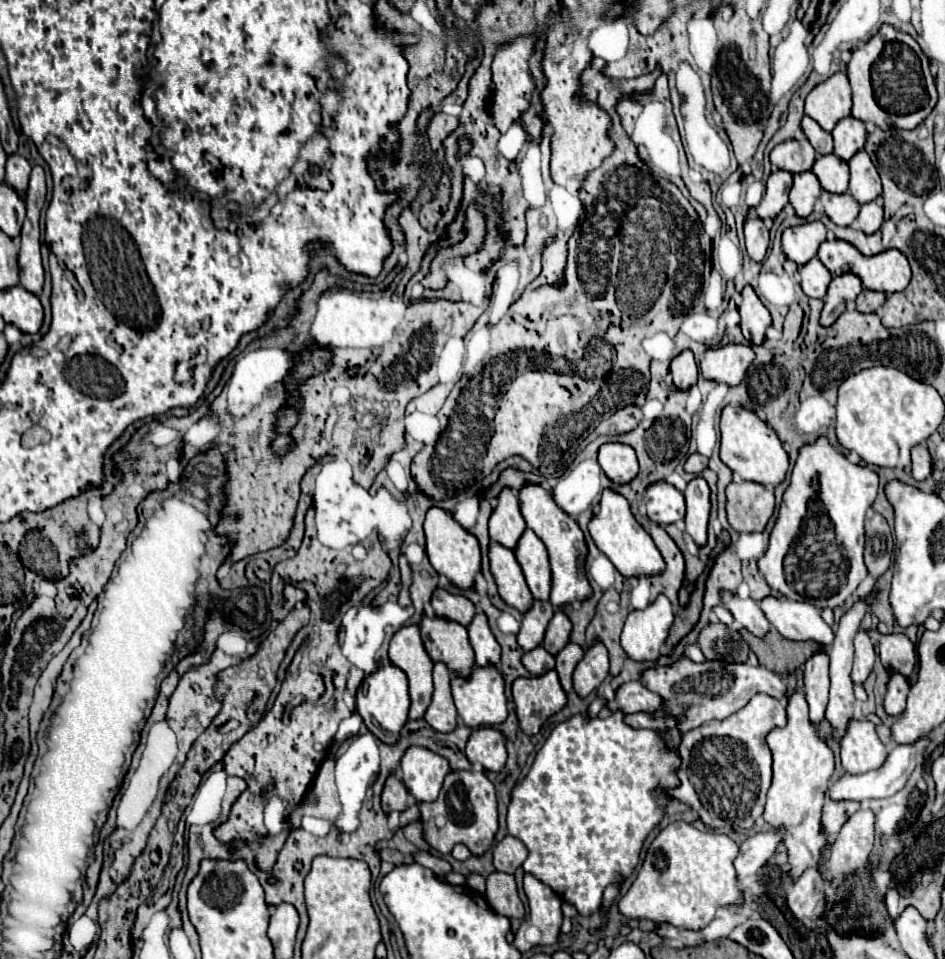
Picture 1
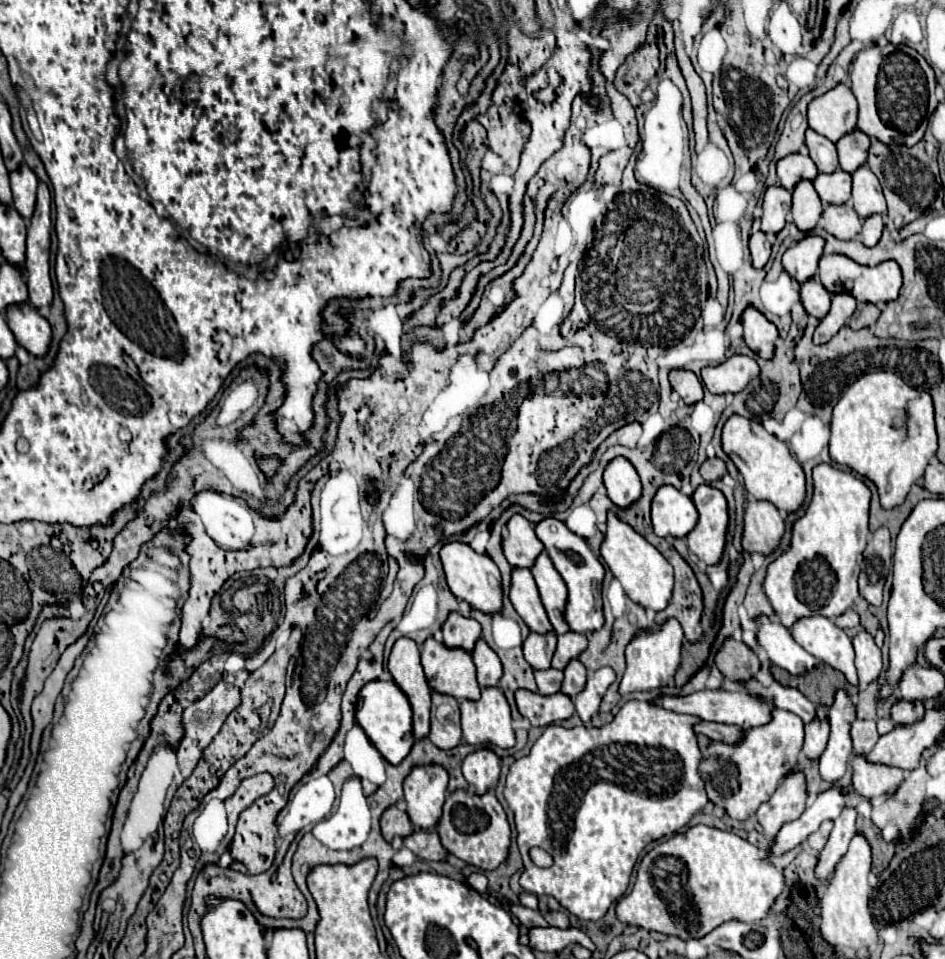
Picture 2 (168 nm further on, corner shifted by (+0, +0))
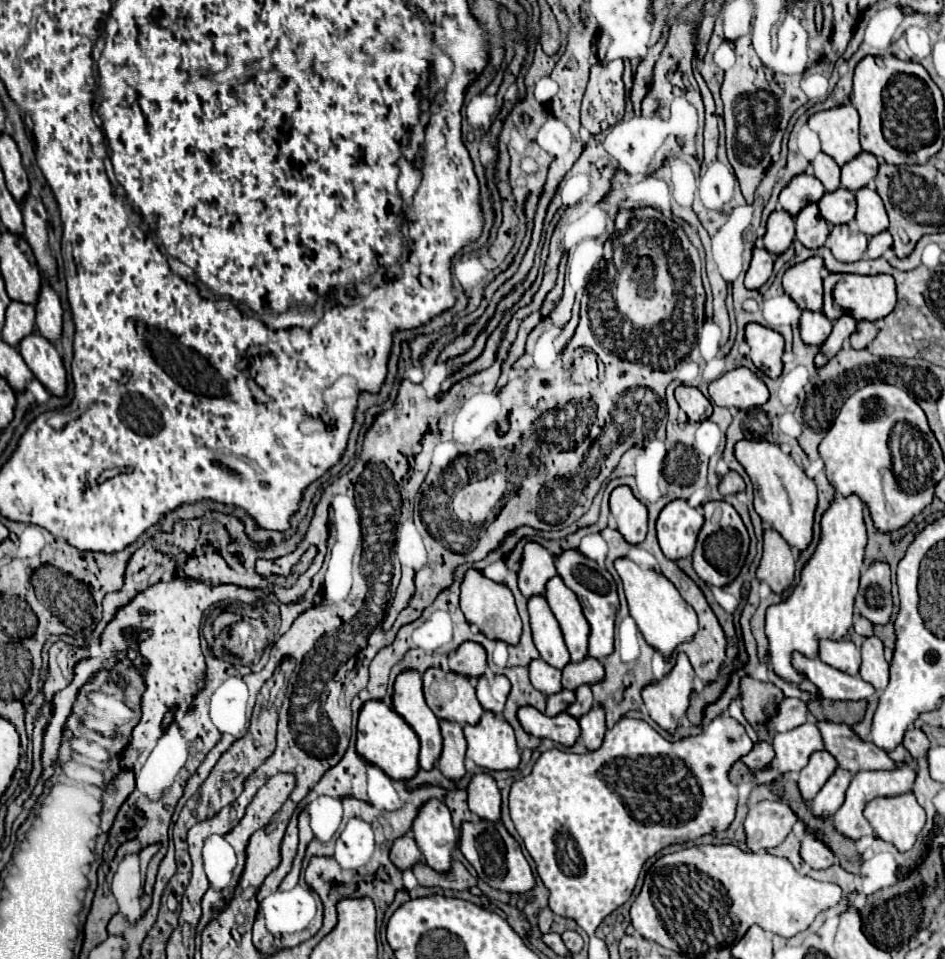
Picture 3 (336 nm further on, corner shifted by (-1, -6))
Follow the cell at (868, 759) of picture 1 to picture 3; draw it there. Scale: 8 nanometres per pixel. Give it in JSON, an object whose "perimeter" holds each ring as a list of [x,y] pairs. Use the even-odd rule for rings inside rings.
{"perimeter":[[[913,793],[889,799],[873,799],[865,807],[865,817],[875,835],[885,843],[895,845],[899,853],[909,851],[925,827],[925,811]]]}

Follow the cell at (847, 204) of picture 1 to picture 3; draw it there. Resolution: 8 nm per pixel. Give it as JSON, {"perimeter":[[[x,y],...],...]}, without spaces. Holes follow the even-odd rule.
{"perimeter":[[[851,221],[847,225],[833,227],[825,247],[831,249],[831,253],[837,257],[837,261],[853,263],[863,257],[863,253],[867,249],[867,237],[857,229],[857,223]]]}

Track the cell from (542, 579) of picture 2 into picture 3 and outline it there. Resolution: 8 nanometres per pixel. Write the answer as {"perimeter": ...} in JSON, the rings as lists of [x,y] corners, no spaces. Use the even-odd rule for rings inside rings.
{"perimeter":[[[553,577],[547,583],[545,599],[559,621],[571,661],[583,661],[589,653],[589,621],[585,621],[585,615],[581,613],[577,595],[563,583],[561,577]]]}

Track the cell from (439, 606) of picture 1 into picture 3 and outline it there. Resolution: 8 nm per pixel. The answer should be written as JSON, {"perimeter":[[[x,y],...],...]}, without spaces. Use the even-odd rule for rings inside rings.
{"perimeter":[[[463,643],[453,657],[449,657],[449,669],[469,679],[479,679],[487,669],[485,649],[477,643]]]}

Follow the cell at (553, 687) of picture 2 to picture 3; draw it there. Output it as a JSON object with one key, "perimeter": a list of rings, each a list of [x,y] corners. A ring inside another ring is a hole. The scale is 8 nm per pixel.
{"perimeter":[[[563,689],[561,693],[557,693],[557,695],[551,695],[549,699],[547,699],[547,715],[549,717],[555,717],[557,713],[563,713],[569,705],[573,705],[573,697],[575,697],[575,693],[573,691],[567,691],[567,689]]]}

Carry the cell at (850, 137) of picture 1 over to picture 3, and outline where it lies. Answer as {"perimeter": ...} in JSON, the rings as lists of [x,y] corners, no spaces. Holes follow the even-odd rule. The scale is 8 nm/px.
{"perimeter":[[[863,151],[853,161],[845,163],[841,167],[841,187],[849,189],[849,191],[863,189],[863,187],[871,185],[871,181],[877,175],[877,169],[879,169],[877,159],[871,153]]]}

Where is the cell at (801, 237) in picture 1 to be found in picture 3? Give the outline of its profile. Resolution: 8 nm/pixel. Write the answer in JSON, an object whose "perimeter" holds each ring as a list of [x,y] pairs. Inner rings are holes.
{"perimeter":[[[811,257],[803,263],[793,265],[783,275],[783,289],[799,305],[799,309],[821,311],[823,307],[823,259]]]}

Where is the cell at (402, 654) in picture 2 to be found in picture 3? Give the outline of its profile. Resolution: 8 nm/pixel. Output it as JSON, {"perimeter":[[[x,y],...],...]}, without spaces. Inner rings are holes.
{"perimeter":[[[407,671],[397,677],[393,705],[397,715],[405,719],[405,723],[417,733],[421,741],[421,753],[419,753],[421,769],[425,771],[433,769],[437,757],[441,755],[443,739],[441,739],[437,717],[433,717],[433,711],[425,705],[419,673]]]}

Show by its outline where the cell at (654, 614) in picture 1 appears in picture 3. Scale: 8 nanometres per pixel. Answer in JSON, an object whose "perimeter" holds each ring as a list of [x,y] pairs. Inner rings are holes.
{"perimeter":[[[679,653],[673,671],[657,681],[655,685],[647,685],[643,689],[643,701],[651,715],[651,719],[665,731],[675,733],[681,725],[689,699],[695,689],[695,673],[689,659]]]}

